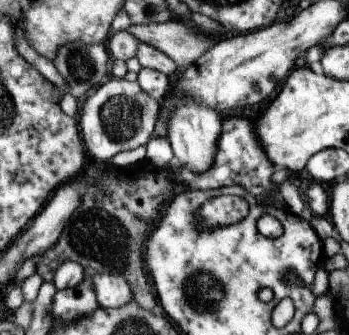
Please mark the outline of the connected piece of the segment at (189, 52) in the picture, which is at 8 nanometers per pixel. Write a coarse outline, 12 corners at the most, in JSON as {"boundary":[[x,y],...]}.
{"boundary":[[184,21],[132,24],[180,71],[217,43]]}

